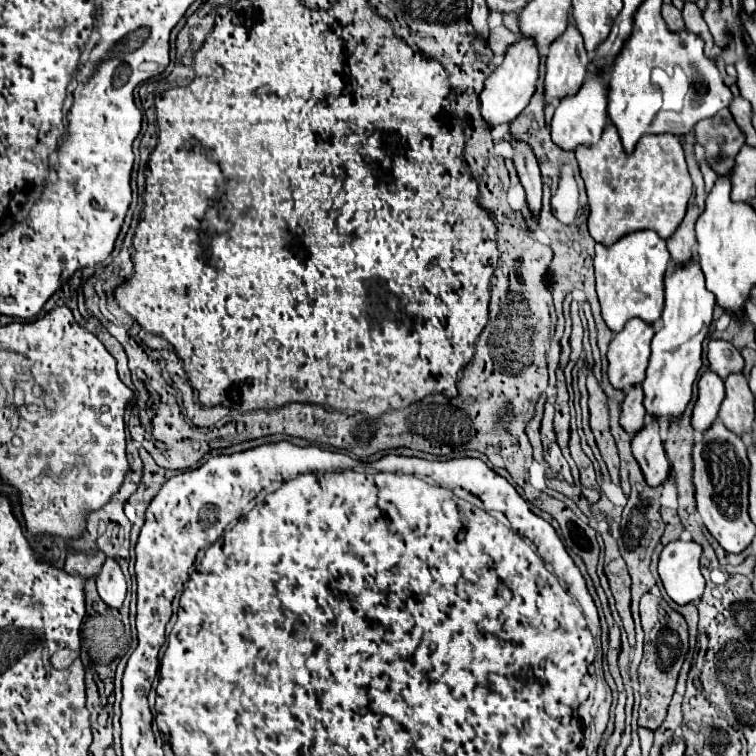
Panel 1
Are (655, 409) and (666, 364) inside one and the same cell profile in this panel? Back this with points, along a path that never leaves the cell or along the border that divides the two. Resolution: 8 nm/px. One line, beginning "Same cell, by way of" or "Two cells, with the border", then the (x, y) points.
Same cell, by way of (667, 390)

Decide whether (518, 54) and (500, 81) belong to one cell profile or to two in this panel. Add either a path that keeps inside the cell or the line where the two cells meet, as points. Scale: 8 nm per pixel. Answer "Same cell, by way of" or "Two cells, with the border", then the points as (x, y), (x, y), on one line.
Same cell, by way of (516, 74)

